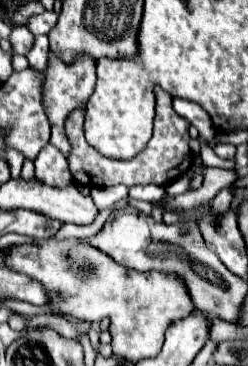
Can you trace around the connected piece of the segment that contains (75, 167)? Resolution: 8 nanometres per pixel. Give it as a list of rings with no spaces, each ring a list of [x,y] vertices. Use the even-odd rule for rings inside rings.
[[[154,88],[156,94],[156,118],[154,118],[154,136],[150,138],[148,146],[136,154],[136,158],[130,160],[110,160],[106,156],[102,156],[100,152],[96,152],[90,146],[84,135],[84,120],[86,108],[74,110],[74,114],[70,114],[66,118],[65,132],[66,138],[70,140],[72,148],[70,148],[70,156],[68,156],[68,168],[72,174],[72,180],[78,186],[114,186],[114,184],[126,184],[126,186],[134,186],[134,184],[158,184],[158,186],[166,186],[168,182],[174,182],[176,178],[184,176],[190,166],[192,166],[192,152],[188,148],[188,122],[178,116],[172,108],[172,96],[168,92],[164,92],[162,88]]]

